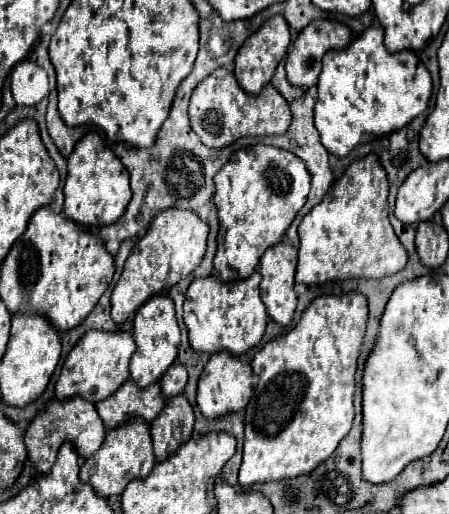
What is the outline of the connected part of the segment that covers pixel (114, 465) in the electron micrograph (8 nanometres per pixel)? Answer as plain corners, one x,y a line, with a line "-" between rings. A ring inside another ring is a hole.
134,417
134,421
126,421
126,425
120,425
118,429
110,429
106,433
102,447
92,457
88,457
80,467
80,481
92,485
100,497
120,495
126,489
130,475
132,479
136,477
144,479
152,471
154,463
156,459
152,453
150,429
146,421
138,421
138,417

